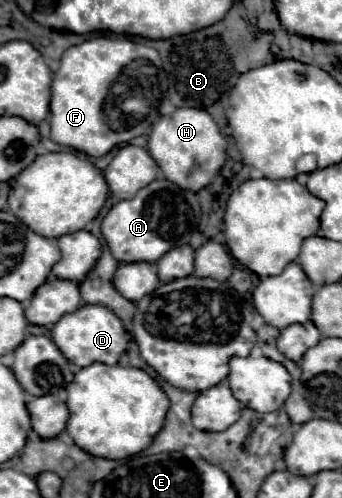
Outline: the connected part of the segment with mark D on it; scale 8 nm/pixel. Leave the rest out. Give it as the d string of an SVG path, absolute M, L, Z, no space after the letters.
M83 305L75 313L63 315L53 331L53 343L59 347L59 351L75 365L87 367L93 361L117 365L119 357L125 353L129 345L129 335L121 323L121 319L105 305Z

